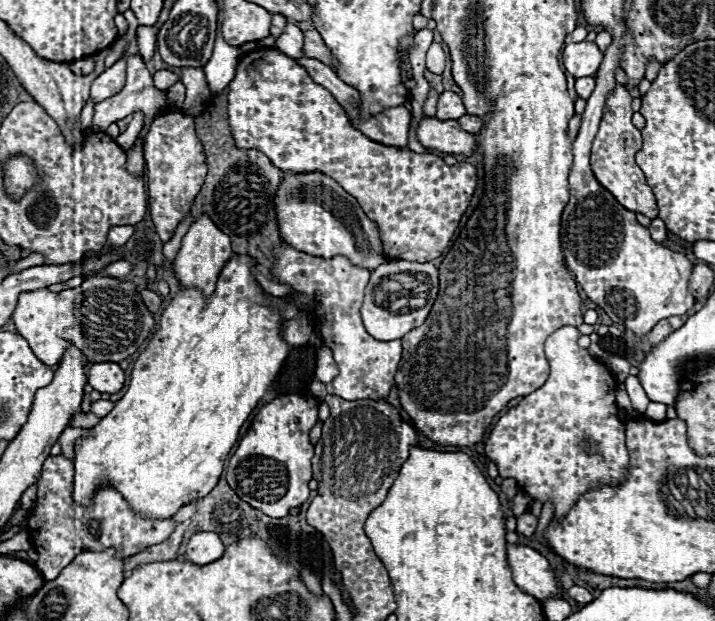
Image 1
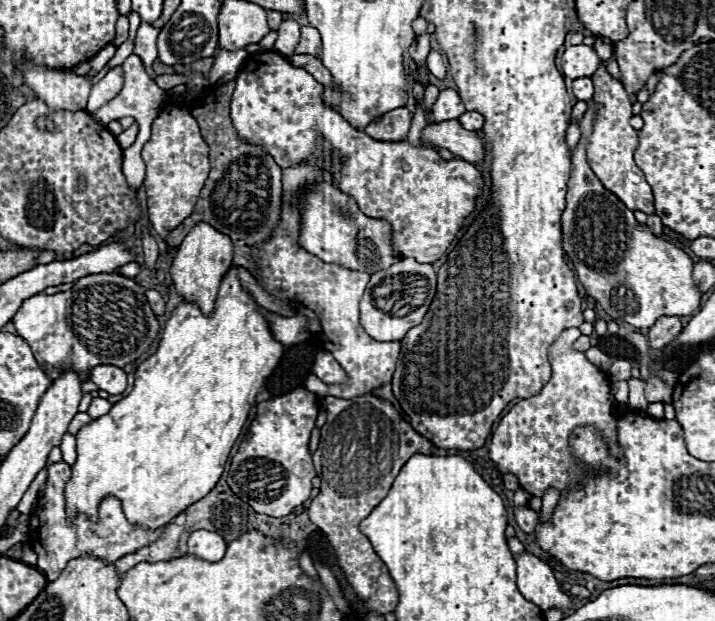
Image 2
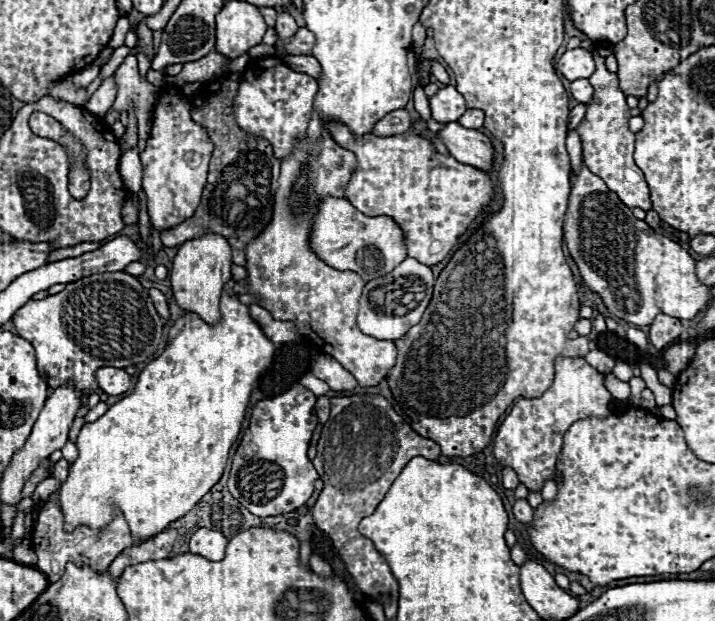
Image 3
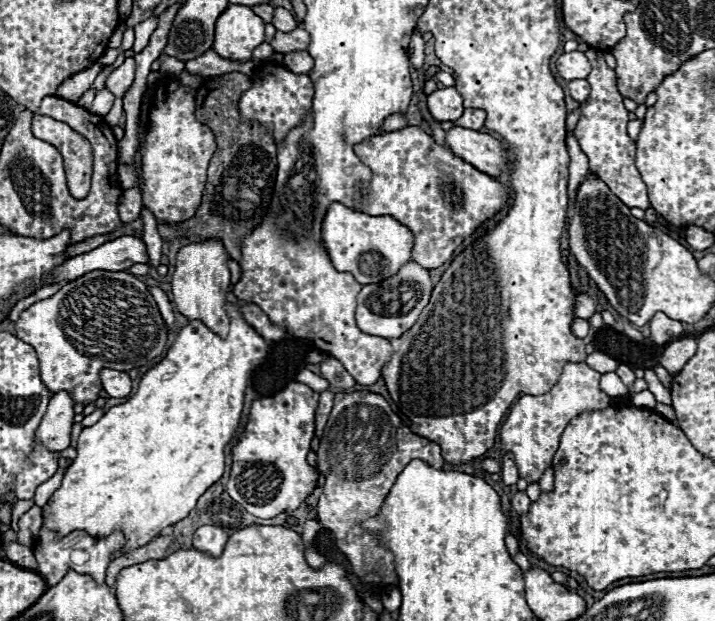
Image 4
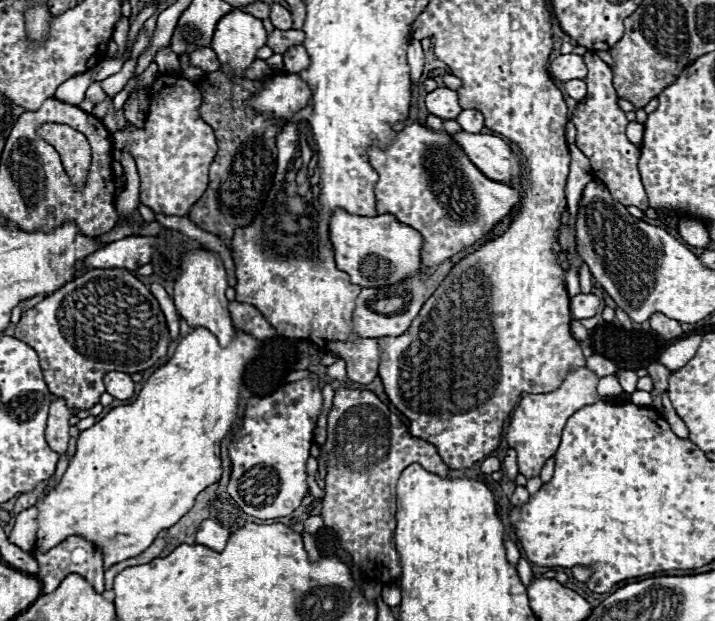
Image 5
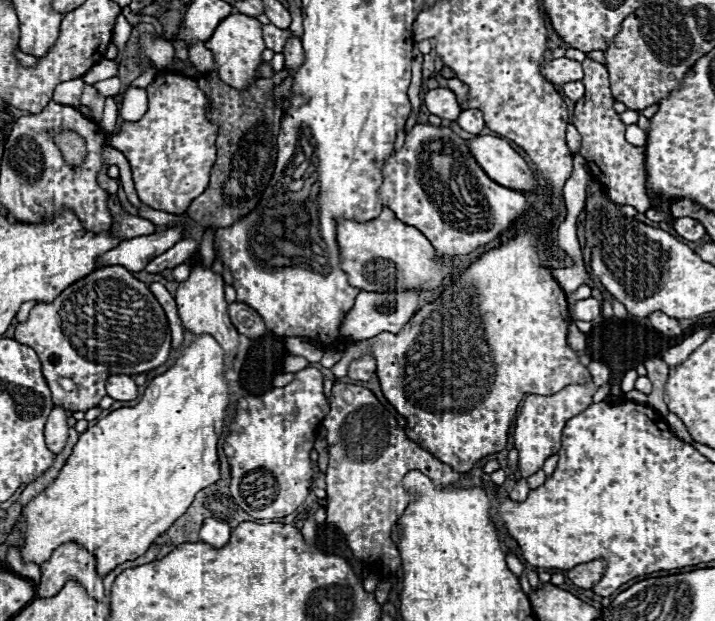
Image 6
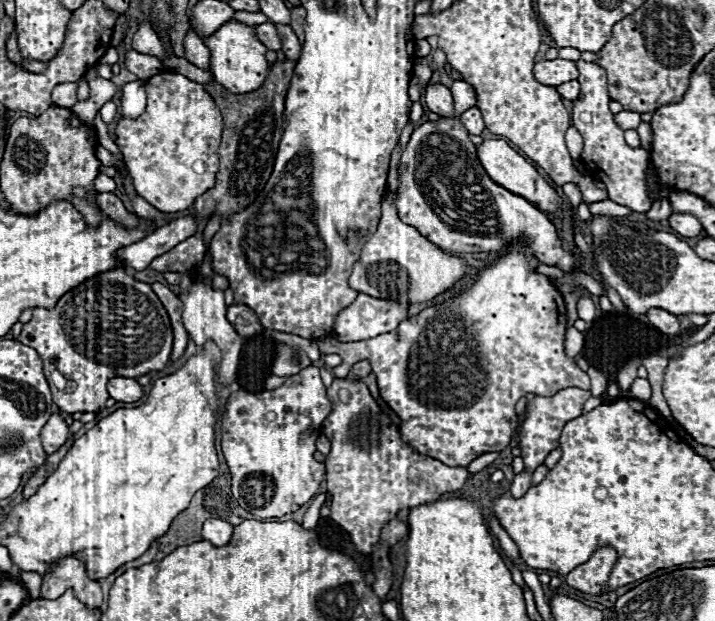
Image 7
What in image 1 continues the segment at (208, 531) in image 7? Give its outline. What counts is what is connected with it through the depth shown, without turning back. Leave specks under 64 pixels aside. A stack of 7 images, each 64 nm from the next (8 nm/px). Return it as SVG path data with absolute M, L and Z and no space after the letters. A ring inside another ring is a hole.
M198 532L190 538L186 546L186 560L204 566L218 560L224 554L224 544L214 532Z

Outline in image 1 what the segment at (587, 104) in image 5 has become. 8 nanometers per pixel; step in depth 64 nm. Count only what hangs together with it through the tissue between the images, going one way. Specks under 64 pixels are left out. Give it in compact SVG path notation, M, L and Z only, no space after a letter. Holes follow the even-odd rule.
M620 84L606 98L600 130L592 144L590 166L592 166L592 172L594 172L596 180L600 182L600 186L606 188L624 208L628 208L632 212L640 212L648 218L656 218L658 216L656 198L652 194L652 188L646 184L642 170L634 162L634 154L640 150L640 144L642 144L642 136L640 136L640 130L632 124L634 112L630 108L630 102L632 102L632 96L628 94L626 86L620 86Z

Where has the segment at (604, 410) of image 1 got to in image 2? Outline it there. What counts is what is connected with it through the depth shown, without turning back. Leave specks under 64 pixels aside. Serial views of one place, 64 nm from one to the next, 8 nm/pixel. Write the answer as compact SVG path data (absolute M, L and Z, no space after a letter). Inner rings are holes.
M566 328L550 344L548 358L552 364L550 382L530 398L520 400L496 426L488 456L496 462L502 474L514 474L520 486L532 496L544 496L548 488L562 492L572 492L572 488L582 488L592 468L578 462L572 456L570 436L578 426L592 426L600 438L606 442L614 458L622 458L622 448L616 436L616 418L612 416L614 396L610 390L610 378L598 366L594 366L584 352L572 348L580 338L578 328Z

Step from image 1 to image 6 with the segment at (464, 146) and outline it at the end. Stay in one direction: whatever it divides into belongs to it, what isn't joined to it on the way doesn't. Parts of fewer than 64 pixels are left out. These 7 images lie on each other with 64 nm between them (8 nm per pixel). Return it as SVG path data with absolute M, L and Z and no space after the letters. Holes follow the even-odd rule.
M476 136L466 140L466 144L474 160L494 182L518 192L536 192L540 188L524 158L506 140Z

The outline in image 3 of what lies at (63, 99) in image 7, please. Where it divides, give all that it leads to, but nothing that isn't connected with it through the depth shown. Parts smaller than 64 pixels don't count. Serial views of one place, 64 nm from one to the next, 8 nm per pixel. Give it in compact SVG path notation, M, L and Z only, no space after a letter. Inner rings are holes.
M88 66L88 68L84 68L82 72L76 72L76 74L72 76L72 80L74 80L78 86L88 86L88 84L98 76L98 72L100 72L98 66Z

